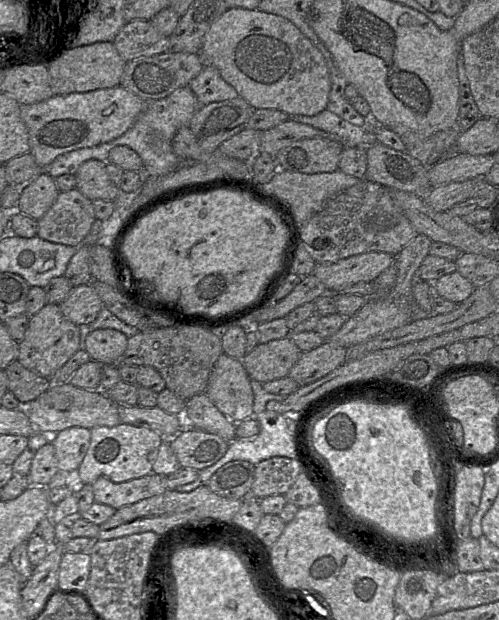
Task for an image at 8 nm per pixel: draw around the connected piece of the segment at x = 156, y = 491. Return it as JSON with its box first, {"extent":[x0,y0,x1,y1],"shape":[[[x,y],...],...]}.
{"extent":[92,473,166,510],"shape":[[[151,473],[122,483],[100,477],[92,484],[94,500],[118,510],[140,500],[164,493],[166,477]]]}

